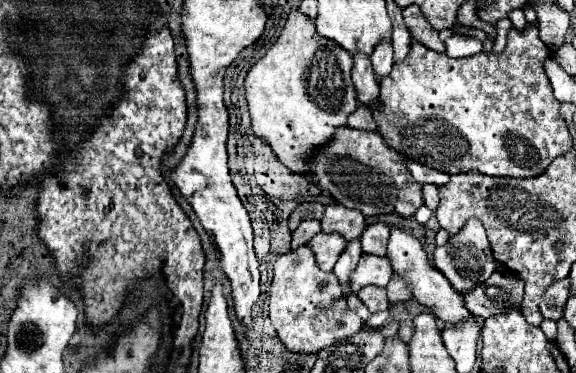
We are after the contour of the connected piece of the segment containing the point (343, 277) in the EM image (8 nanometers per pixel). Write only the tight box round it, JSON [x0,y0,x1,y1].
[334,240,362,298]

